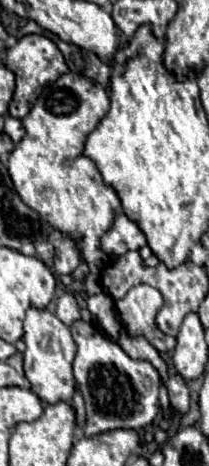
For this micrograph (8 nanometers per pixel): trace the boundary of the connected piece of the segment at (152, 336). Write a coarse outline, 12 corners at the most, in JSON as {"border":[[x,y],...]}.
{"border":[[135,285],[115,301],[121,325],[159,351],[175,339],[155,324],[163,297],[151,285]]}

